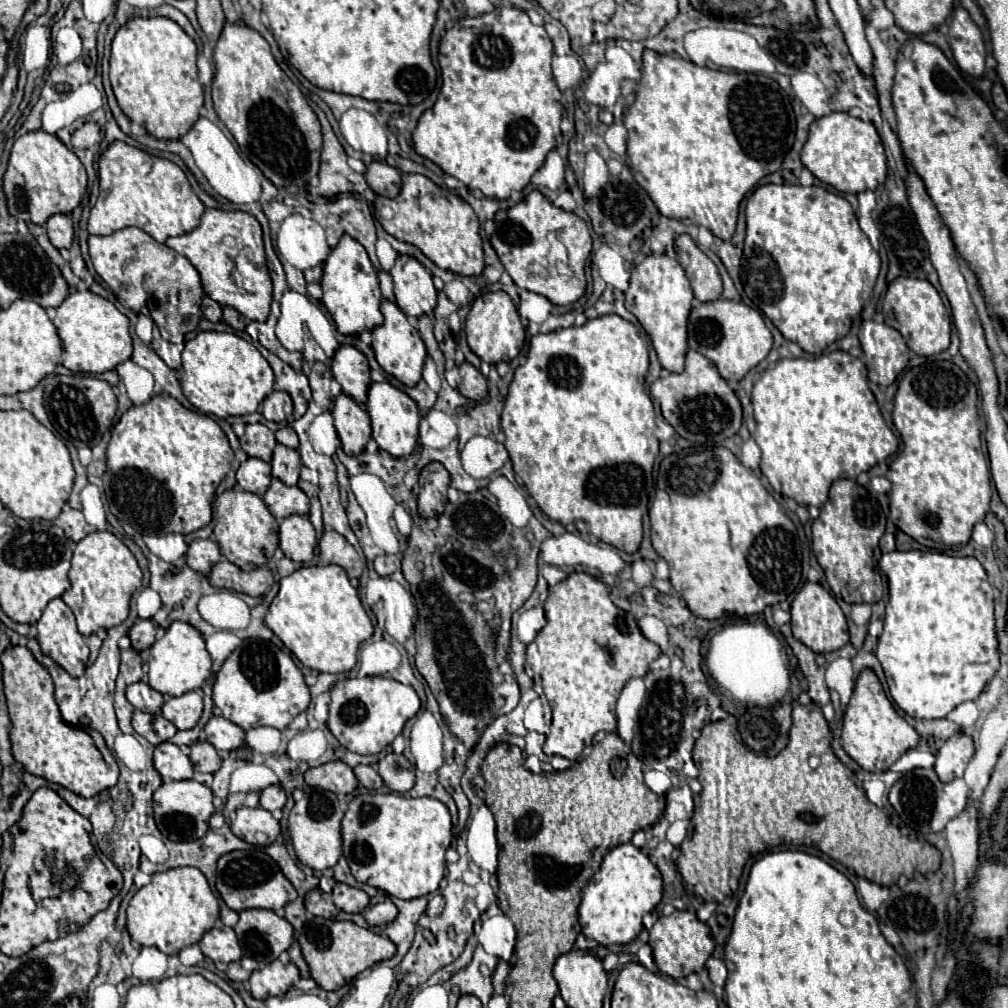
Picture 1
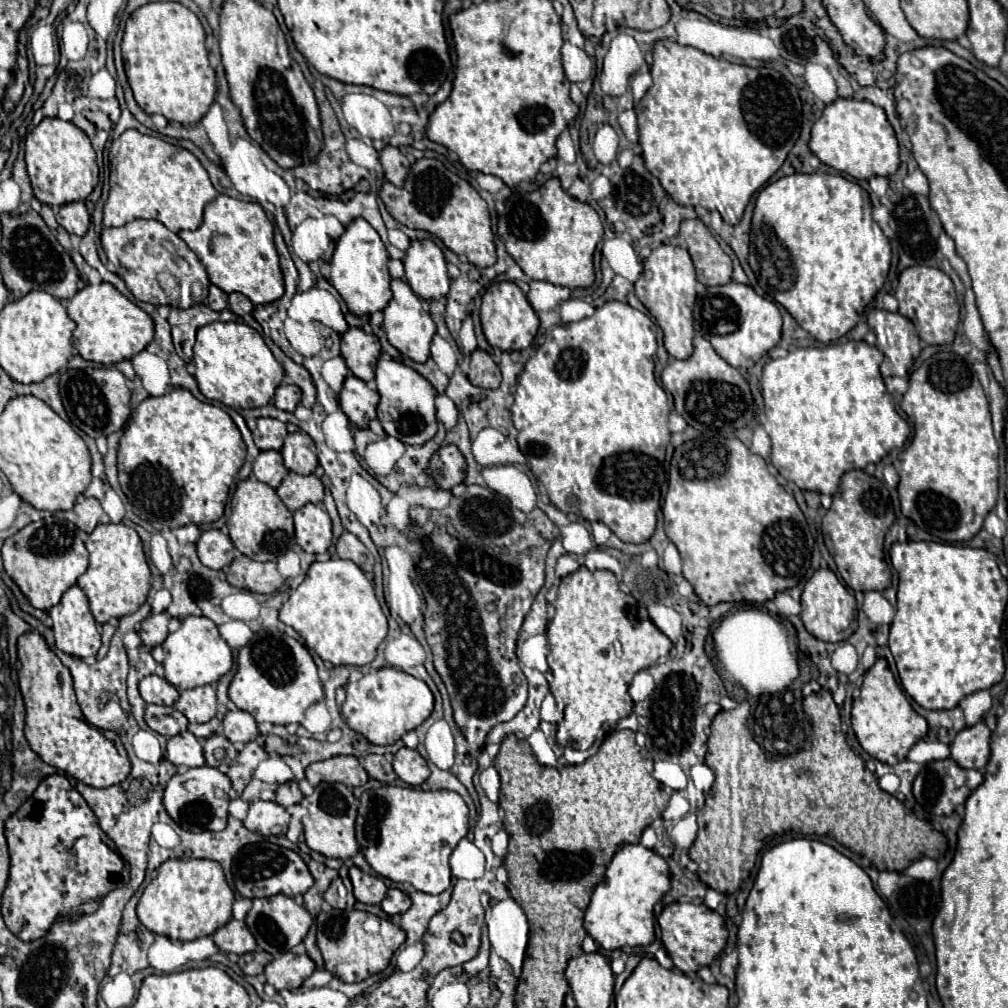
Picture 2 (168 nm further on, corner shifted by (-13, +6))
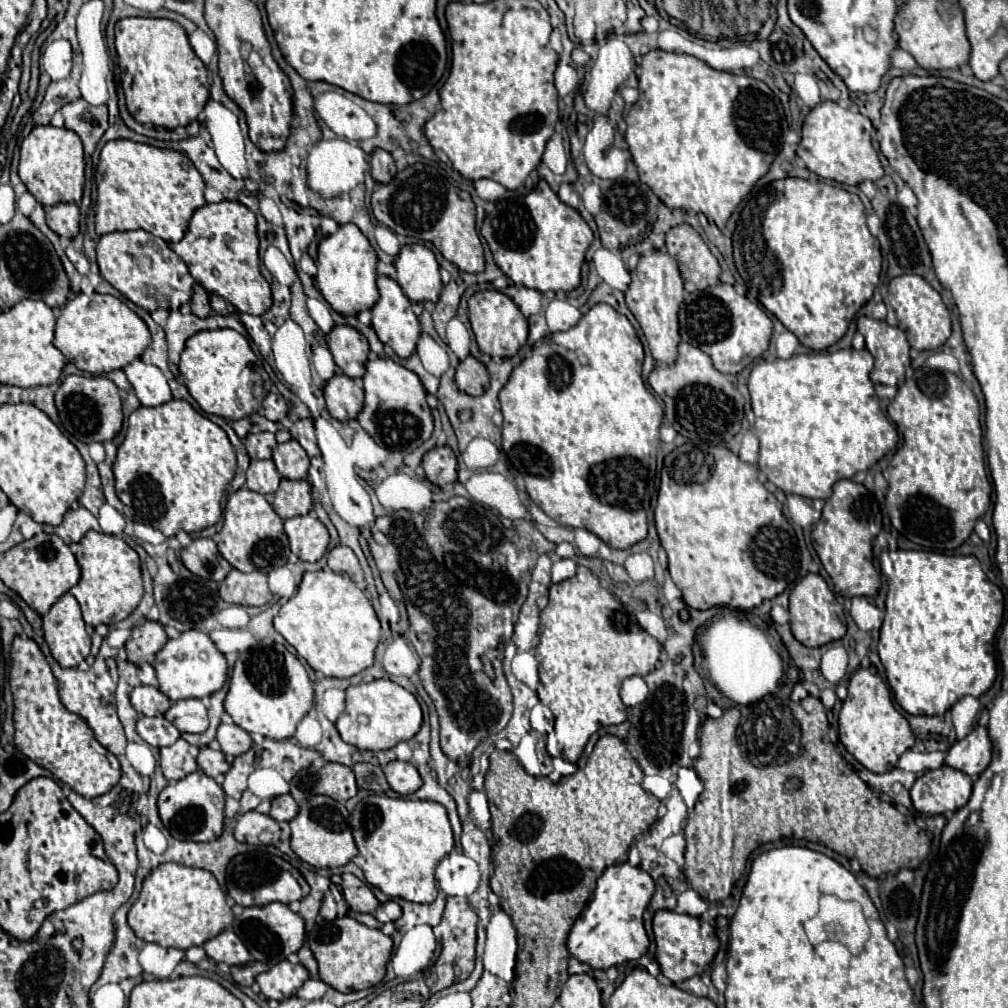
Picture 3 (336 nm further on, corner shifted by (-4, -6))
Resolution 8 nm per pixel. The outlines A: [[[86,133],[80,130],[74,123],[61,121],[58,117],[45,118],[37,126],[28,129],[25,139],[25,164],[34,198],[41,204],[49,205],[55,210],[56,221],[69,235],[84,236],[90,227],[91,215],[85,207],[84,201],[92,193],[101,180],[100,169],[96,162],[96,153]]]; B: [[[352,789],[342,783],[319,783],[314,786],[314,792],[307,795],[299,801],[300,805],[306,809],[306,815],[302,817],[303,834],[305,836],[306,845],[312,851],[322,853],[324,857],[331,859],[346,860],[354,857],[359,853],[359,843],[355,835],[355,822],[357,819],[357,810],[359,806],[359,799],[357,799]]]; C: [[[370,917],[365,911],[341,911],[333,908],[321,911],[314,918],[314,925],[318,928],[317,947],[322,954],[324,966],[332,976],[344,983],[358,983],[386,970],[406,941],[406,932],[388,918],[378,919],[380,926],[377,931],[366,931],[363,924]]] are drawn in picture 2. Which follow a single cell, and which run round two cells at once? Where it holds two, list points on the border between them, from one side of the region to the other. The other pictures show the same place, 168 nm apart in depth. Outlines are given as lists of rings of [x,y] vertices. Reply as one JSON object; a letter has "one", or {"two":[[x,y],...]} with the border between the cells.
{"A":{"two":[[83,201],[75,200],[61,204],[54,209]]},"B":"one","C":"one"}

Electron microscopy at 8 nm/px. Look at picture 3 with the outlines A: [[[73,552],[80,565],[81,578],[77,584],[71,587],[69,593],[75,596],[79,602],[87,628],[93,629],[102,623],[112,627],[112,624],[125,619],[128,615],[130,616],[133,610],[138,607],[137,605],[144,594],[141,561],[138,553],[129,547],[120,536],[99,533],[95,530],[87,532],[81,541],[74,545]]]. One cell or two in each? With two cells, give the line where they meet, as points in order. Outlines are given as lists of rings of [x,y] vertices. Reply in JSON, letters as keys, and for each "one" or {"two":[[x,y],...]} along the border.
{"A":"one"}

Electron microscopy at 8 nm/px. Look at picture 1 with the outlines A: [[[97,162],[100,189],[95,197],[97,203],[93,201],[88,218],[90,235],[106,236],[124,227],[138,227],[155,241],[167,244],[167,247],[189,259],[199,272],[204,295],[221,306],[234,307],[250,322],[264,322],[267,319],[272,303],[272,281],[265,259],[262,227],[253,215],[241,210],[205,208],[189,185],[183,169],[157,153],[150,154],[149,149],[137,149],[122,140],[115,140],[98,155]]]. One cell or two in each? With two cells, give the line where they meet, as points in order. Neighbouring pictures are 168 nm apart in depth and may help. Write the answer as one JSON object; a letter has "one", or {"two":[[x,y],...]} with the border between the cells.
{"A":{"two":[[206,208],[200,215],[196,226],[180,235],[170,236],[165,242]]}}

